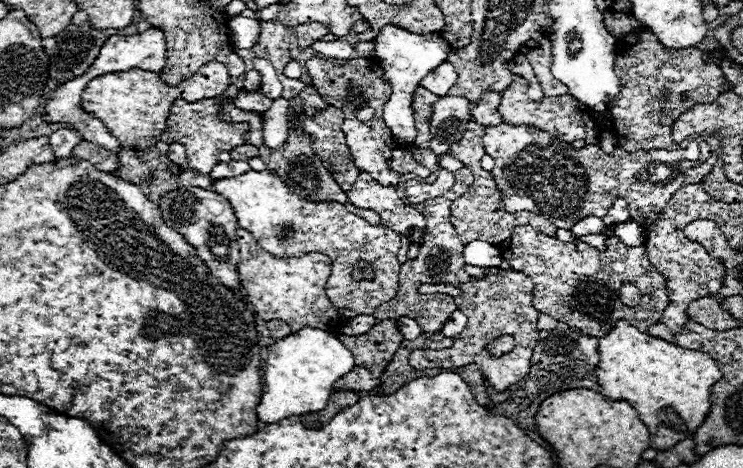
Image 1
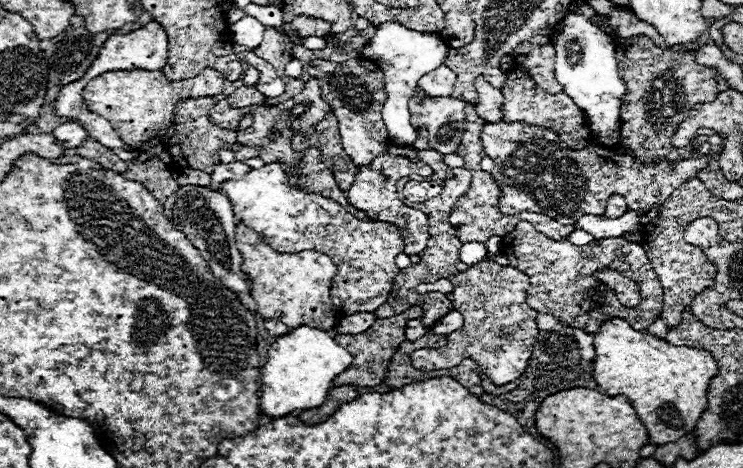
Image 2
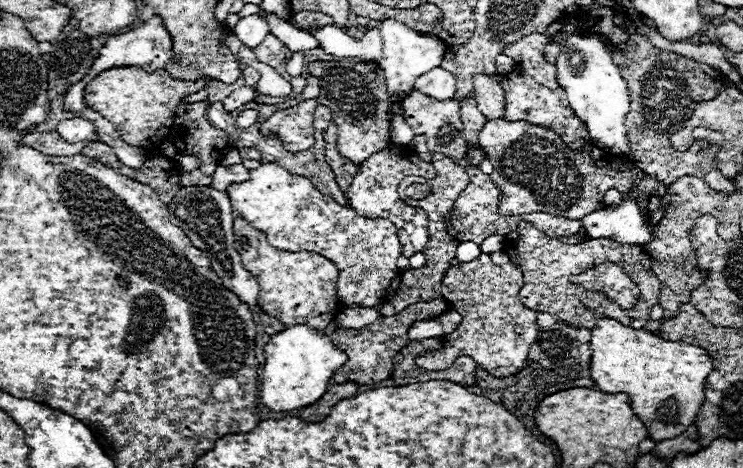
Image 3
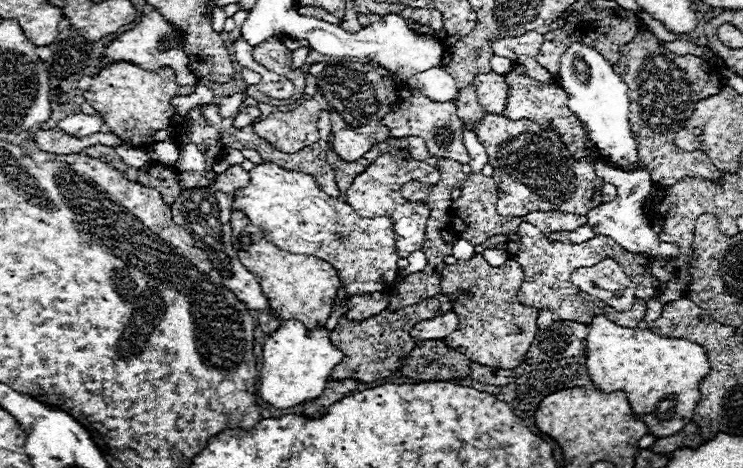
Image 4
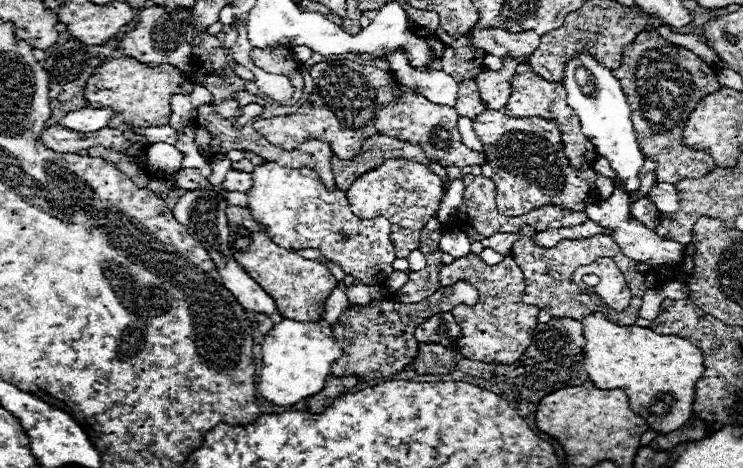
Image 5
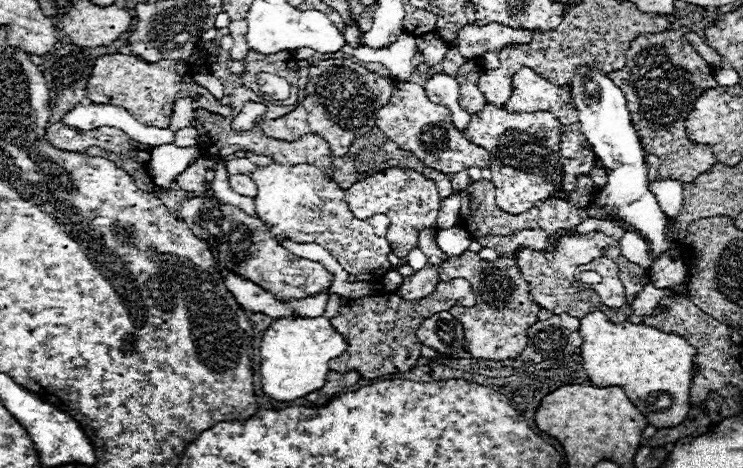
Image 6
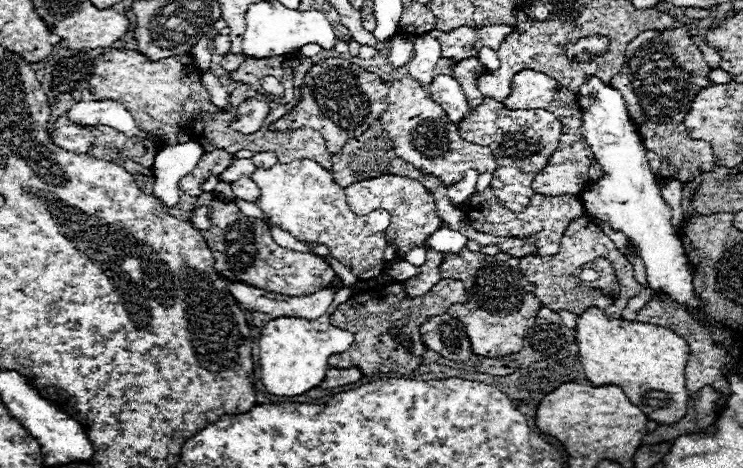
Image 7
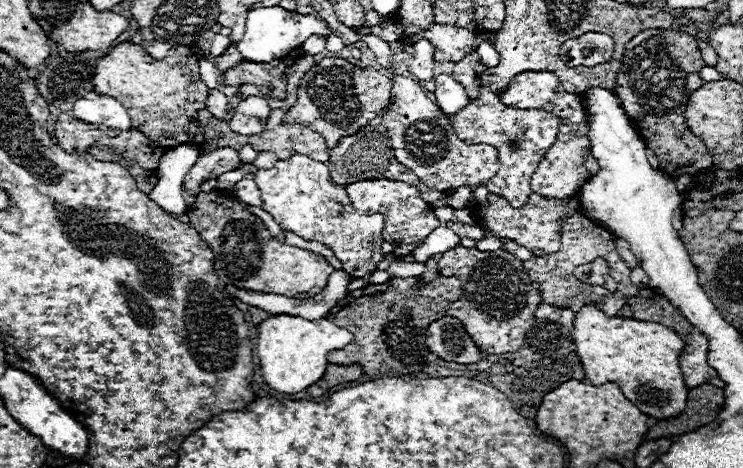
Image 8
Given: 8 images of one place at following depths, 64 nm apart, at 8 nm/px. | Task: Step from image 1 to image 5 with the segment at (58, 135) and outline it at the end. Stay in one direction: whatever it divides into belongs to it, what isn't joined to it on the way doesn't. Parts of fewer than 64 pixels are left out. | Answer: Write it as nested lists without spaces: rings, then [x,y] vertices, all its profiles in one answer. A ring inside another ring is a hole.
[[[86,108],[86,110],[74,110],[74,112],[68,112],[60,124],[68,130],[76,130],[76,132],[96,132],[96,130],[102,130],[108,126],[112,118],[112,110],[106,110],[106,108]]]

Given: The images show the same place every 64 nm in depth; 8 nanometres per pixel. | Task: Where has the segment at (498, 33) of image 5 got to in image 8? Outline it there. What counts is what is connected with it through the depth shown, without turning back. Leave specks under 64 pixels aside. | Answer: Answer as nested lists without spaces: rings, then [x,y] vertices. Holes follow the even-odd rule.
[[[432,24],[428,30],[422,30],[420,34],[402,34],[400,42],[416,42],[420,38],[430,40],[436,46],[436,62],[458,62],[466,54],[476,52],[476,46],[480,42],[496,42],[496,30],[482,30],[482,32],[470,32],[460,26],[440,26]]]

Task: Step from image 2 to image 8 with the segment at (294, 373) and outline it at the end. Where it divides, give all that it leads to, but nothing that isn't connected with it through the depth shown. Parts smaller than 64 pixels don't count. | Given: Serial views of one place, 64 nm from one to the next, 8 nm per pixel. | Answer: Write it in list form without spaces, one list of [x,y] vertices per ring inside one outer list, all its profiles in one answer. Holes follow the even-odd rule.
[[[278,314],[270,316],[258,326],[258,358],[264,372],[264,382],[284,394],[296,394],[322,380],[328,366],[328,352],[340,350],[352,342],[352,334],[346,328],[334,326],[328,318],[304,320],[300,316]]]

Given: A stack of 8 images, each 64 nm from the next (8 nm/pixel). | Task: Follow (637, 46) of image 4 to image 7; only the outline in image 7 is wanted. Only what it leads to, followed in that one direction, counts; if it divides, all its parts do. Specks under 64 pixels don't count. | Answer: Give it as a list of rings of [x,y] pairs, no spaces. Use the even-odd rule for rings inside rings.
[[[682,28],[674,30],[648,30],[636,36],[626,48],[626,66],[612,76],[612,86],[620,90],[626,110],[636,126],[646,150],[660,156],[660,178],[674,178],[692,182],[698,174],[714,168],[712,146],[708,142],[692,140],[682,124],[690,110],[692,98],[698,90],[710,86],[710,66],[704,62],[702,52]]]

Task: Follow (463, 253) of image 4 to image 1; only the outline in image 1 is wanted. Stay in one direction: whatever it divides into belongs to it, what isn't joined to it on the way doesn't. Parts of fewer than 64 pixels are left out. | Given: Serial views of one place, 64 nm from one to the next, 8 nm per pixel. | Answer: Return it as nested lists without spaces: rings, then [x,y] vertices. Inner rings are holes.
[[[474,240],[464,246],[464,262],[472,266],[500,266],[502,256],[496,246],[482,240]]]

